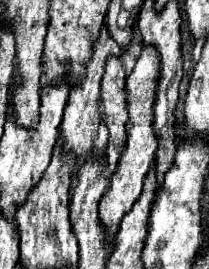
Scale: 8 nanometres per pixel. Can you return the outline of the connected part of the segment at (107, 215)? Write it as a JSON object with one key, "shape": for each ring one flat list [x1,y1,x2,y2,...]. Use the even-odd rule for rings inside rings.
{"shape":[[148,45,142,49,134,71,128,75,126,79,126,99,128,99,128,113,130,113,130,121,128,121,128,143,126,149,120,157,120,165,118,171,110,177,112,185,108,189,108,193,102,197,99,203,99,217,106,225,106,235,108,239,112,239,118,231,118,223,120,219,126,215,126,211,130,211,130,207,134,205,134,201,140,197,142,193,142,183,144,177,154,161,154,153,158,147,158,139,152,127,152,105,156,99,156,85,158,85,158,77,160,77,160,55,156,55,156,47]]}

